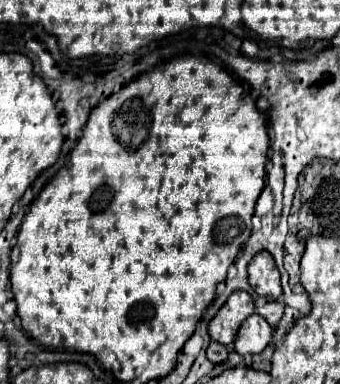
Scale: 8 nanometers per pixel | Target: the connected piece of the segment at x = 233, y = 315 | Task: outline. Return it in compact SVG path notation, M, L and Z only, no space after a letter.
M236 290L234 294L230 294L230 298L218 310L218 314L210 320L210 326L208 326L210 338L226 346L232 344L242 320L246 320L252 312L254 312L252 296L244 290Z

